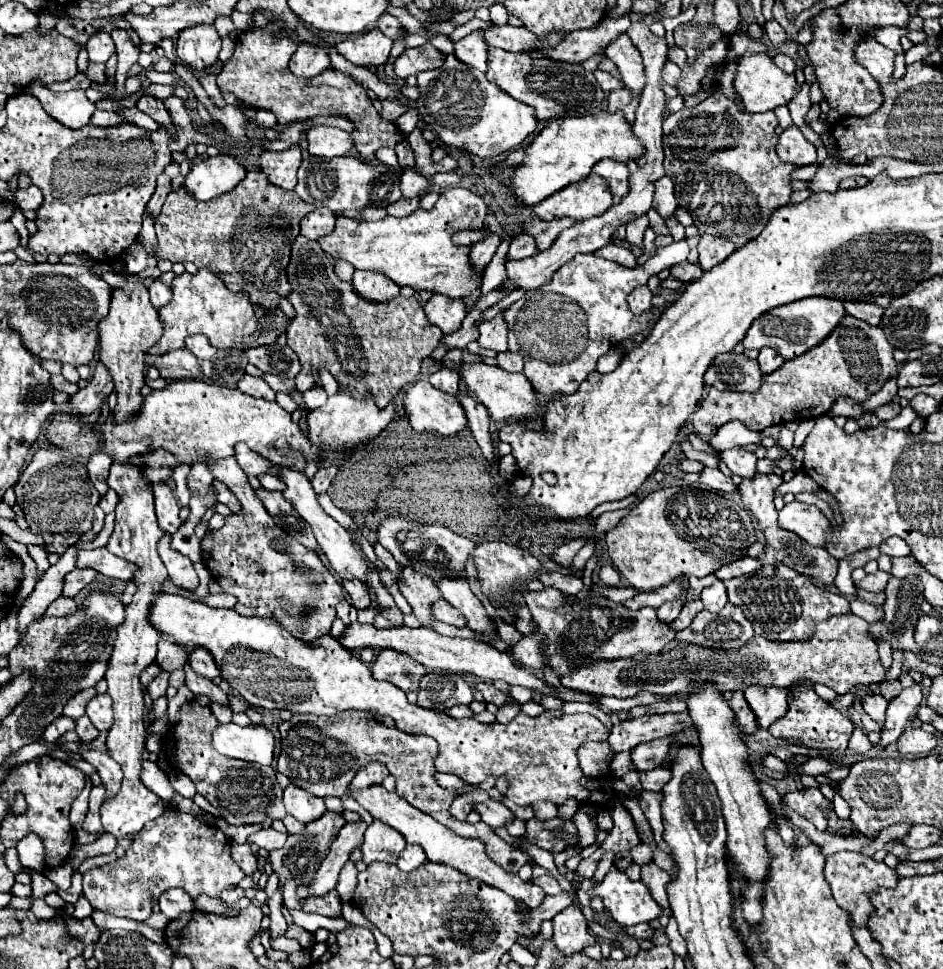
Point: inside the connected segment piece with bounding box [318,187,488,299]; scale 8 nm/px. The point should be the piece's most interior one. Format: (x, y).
(417, 250)

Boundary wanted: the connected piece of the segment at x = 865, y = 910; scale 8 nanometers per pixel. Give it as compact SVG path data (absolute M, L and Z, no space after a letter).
M842 851L842 853L836 853L836 855L826 859L826 881L832 889L832 895L834 895L836 903L844 911L848 911L852 925L866 927L868 925L868 915L872 915L872 901L868 899L868 895L872 891L876 891L876 887L890 887L890 889L896 887L896 883L900 881L900 875L894 869L886 867L884 861L876 863L872 857L866 857L862 853Z

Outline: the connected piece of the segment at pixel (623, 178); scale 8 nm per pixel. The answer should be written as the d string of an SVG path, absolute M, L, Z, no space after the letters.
M600 161L596 163L596 167L592 167L592 173L600 175L602 179L606 179L610 191L614 195L624 197L628 193L628 167L626 163L616 163L616 161Z

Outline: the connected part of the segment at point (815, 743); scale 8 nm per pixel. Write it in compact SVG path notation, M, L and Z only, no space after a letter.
M802 683L802 685L796 685L790 689L788 715L776 719L776 723L772 723L772 727L768 731L774 737L788 737L798 745L842 751L848 745L848 739L854 731L854 723L842 711L834 709L830 703L826 703L822 697L818 697L810 683Z

